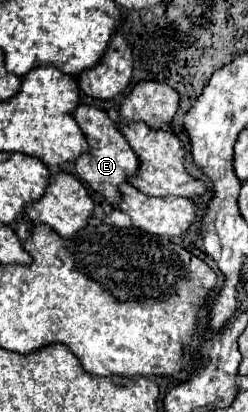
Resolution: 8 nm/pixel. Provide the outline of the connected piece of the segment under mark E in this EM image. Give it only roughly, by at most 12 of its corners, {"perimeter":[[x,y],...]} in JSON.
{"perimeter":[[78,105],[72,115],[90,151],[76,173],[108,203],[140,169],[106,111]]}

